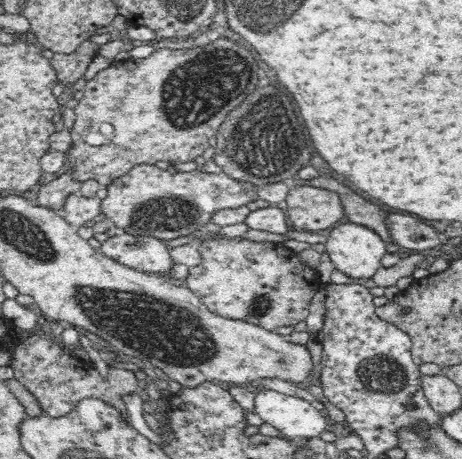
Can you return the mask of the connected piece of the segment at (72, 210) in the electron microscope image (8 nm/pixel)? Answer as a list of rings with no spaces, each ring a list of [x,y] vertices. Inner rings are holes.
[[[79,193],[69,194],[61,206],[58,215],[76,228],[83,226],[89,220],[95,219],[101,213],[101,199],[98,197],[85,198]]]

